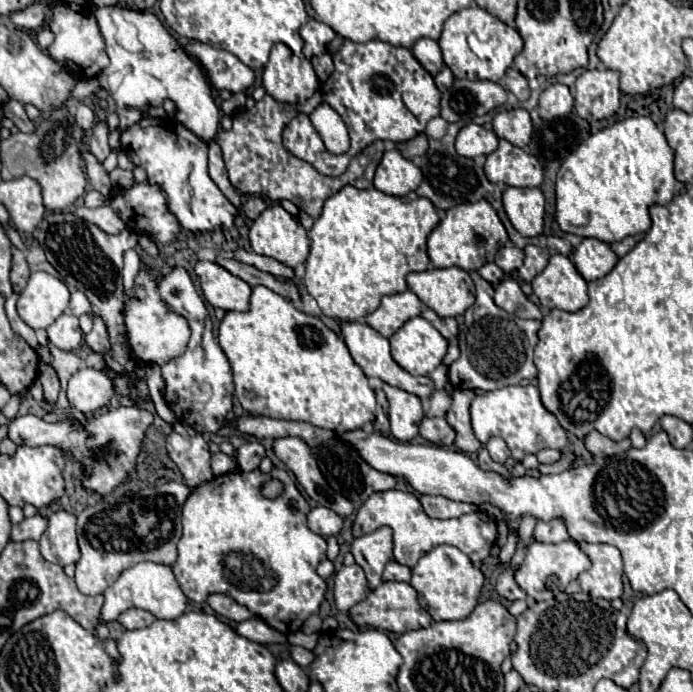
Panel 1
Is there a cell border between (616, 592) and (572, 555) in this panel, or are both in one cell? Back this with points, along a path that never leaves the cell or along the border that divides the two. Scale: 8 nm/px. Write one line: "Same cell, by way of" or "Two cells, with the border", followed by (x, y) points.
Two cells, with the border (577, 581), (577, 577), (591, 566), (590, 558), (579, 547), (579, 543)

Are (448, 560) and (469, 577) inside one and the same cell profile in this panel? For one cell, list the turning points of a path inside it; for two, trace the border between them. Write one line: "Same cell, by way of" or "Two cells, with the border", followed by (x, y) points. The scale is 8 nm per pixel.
Same cell, by way of (451, 574)

